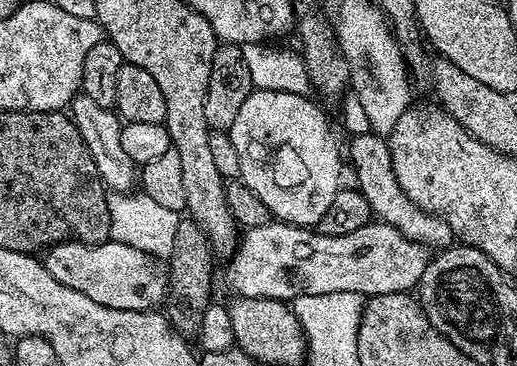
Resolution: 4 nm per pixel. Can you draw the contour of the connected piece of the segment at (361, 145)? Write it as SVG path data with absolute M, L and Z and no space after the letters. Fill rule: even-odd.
M371 132L367 134L352 134L350 140L352 140L352 143L349 144L348 150L346 146L346 158L347 161L348 158L352 161L352 170L356 173L354 186L362 196L366 196L366 204L370 204L373 215L379 221L398 228L398 232L402 232L402 236L406 236L423 246L429 248L447 248L453 245L454 235L450 224L446 224L446 220L442 220L438 216L434 216L430 212L423 210L418 204L414 204L414 200L410 200L410 196L406 196L406 192L402 192L402 184L398 184L398 176L394 176L394 164L390 160L390 148L387 141L381 135Z

